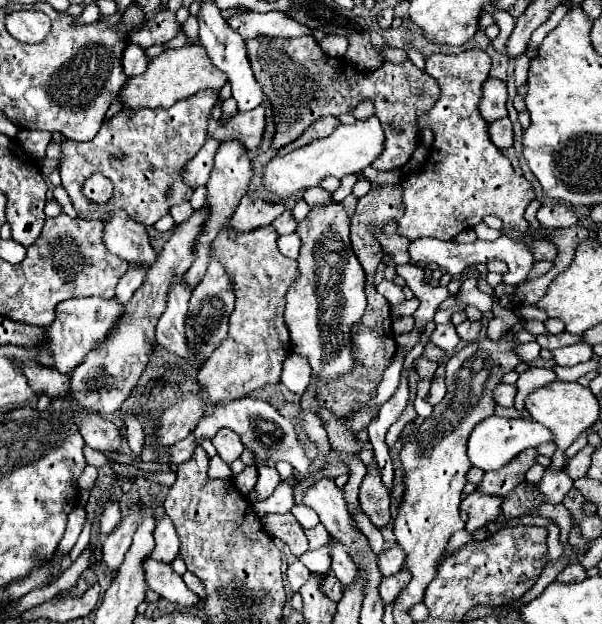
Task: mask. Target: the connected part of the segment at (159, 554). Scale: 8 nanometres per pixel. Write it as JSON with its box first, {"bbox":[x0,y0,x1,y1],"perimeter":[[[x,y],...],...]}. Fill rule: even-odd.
{"bbox":[151,514,179,564],"perimeter":[[[167,514],[157,518],[153,538],[155,538],[155,548],[153,548],[151,556],[155,560],[167,562],[167,564],[173,562],[173,558],[179,554],[179,536],[175,532],[175,524],[171,522],[171,518]]]}

